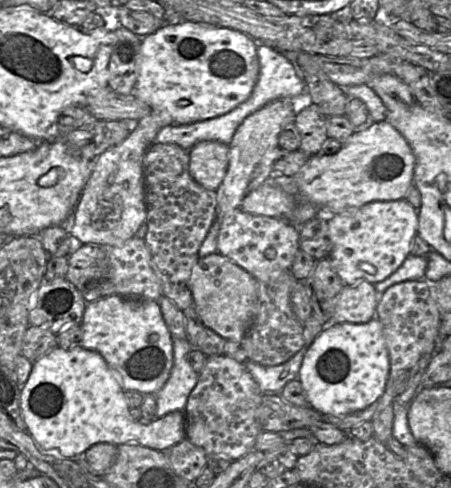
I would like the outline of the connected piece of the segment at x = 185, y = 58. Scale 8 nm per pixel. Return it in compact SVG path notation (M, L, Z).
M193 22L180 24L165 23L155 32L148 34L144 37L140 48L140 68L132 94L150 107L150 113L147 116L140 119L139 121L137 121L136 123L133 123L133 130L122 143L114 147L111 147L110 149L102 153L94 161L92 165L92 174L81 193L81 196L73 211L73 216L71 218L71 227L69 229L69 233L70 236L77 241L78 244L120 246L132 237L137 235L141 226L145 223L147 215L143 172L143 160L145 152L147 151L150 145L156 142L155 138L160 129L162 129L163 127L168 125L189 124L196 121L221 116L230 112L239 104L246 101L252 93L258 78L259 62L257 57L257 48L258 44L245 33L223 27L200 25L198 23Z

